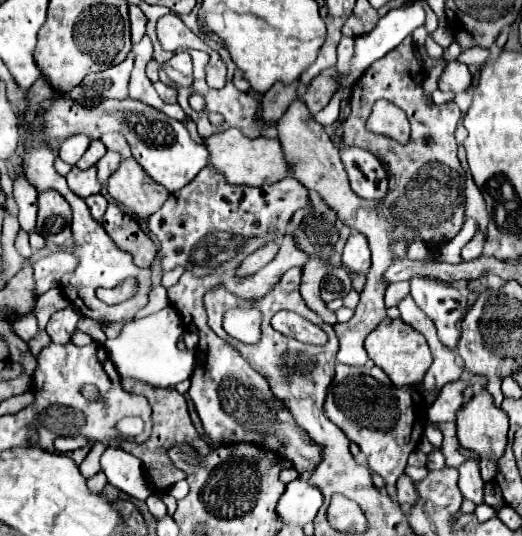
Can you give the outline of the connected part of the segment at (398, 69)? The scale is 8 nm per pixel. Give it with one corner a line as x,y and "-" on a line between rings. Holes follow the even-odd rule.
406,37
396,49
392,49
386,57
372,63
368,71
356,81
352,87
352,113
344,121
344,143
356,145
362,149
368,149
372,153
378,153
380,159
390,169
390,185
386,201
378,207
376,203
358,197
348,183
348,175
344,171
344,165
340,163
340,151
336,145
328,139
324,127
316,123
310,109
302,99
294,99
290,107
284,111
280,123
276,123
278,139
284,147
284,153
288,161
292,163
292,173
310,189
316,191
336,213
338,219
352,229
360,231
368,237
370,251
372,251
372,267
366,275
366,287
360,293
360,303
356,307
356,313
346,323
336,323
336,335
340,339
340,351
338,361
344,365
364,365
368,355
364,349
364,339
368,333
386,317
384,307
384,289
388,283
382,281
382,273
386,267
394,261
390,241
398,235
404,235
408,241
412,237
422,237
426,243
436,245
440,239
452,239
462,223
464,223
464,189
466,189
466,173
460,165
460,159
456,157
456,123
460,119
460,109
456,103
444,103
434,105
432,109
426,107
426,93
422,89
424,81
424,69
422,63
414,57
414,43
412,37
-
378,99
386,99
394,105
398,105
410,121
412,135
408,143
396,143
388,141
388,137
372,135
366,129
368,115

